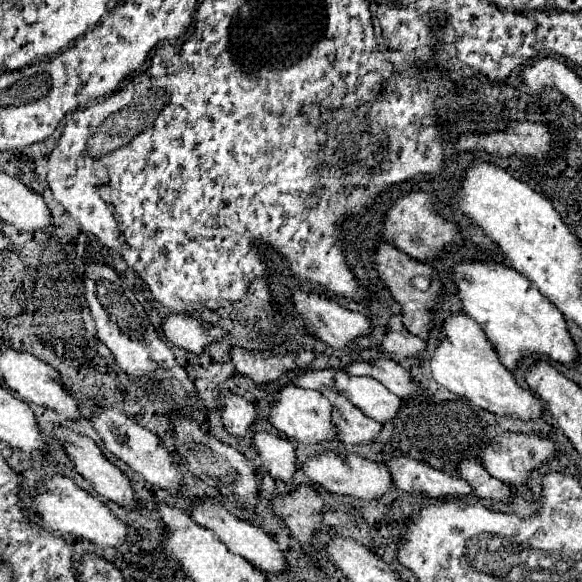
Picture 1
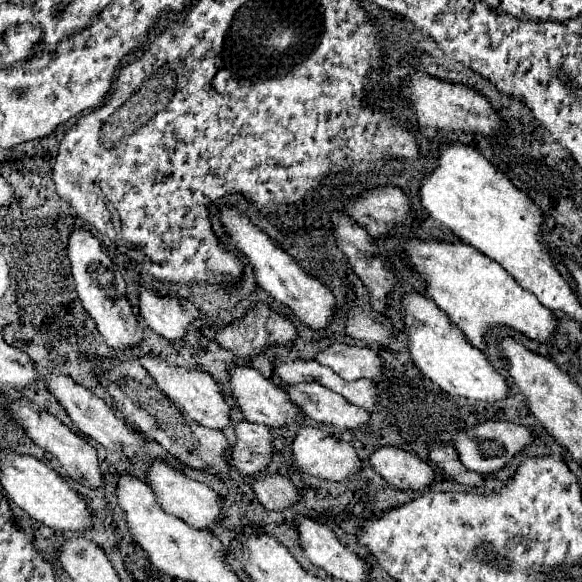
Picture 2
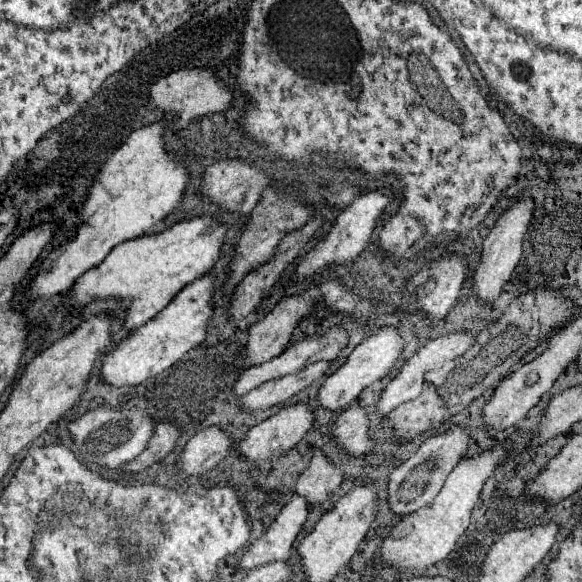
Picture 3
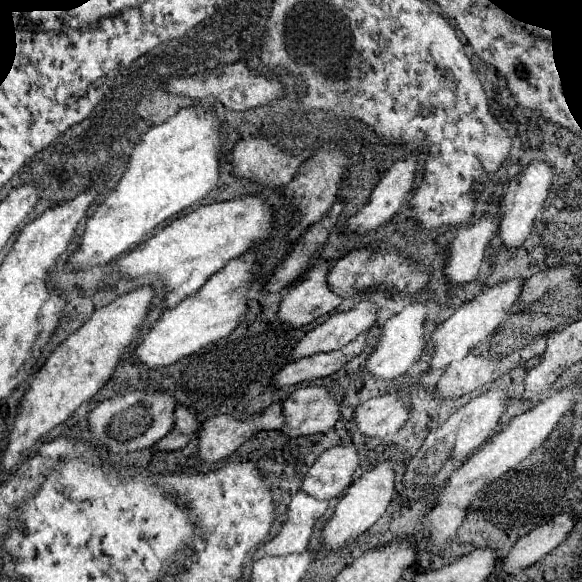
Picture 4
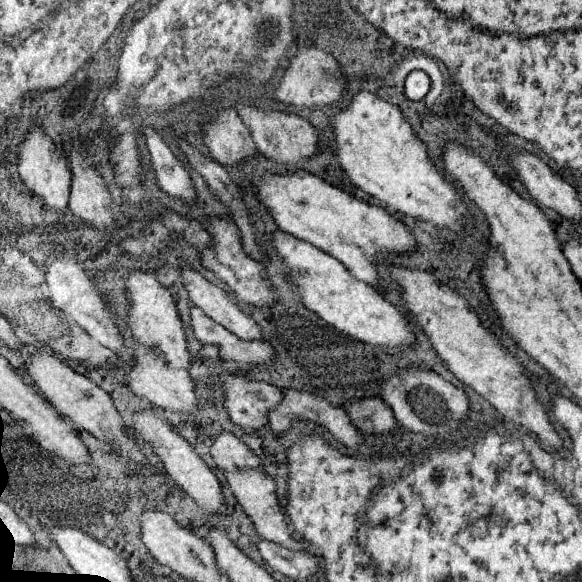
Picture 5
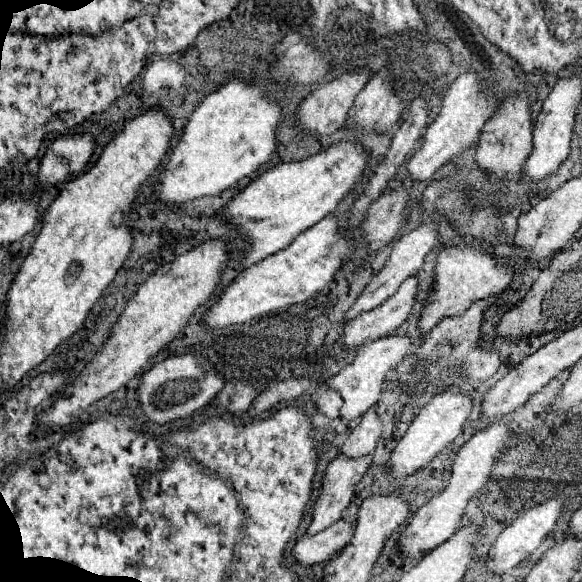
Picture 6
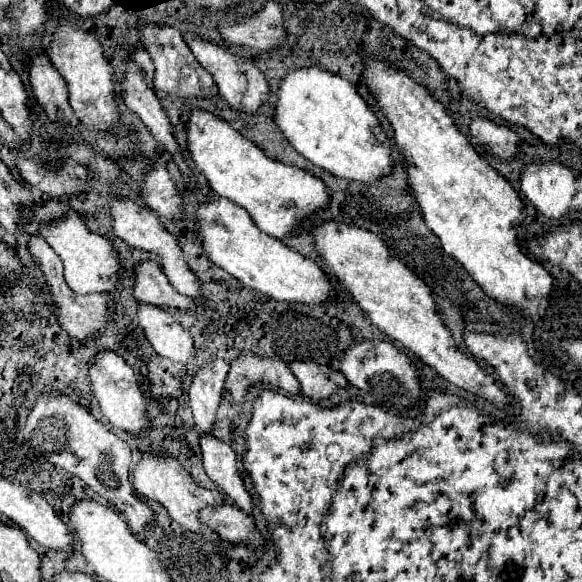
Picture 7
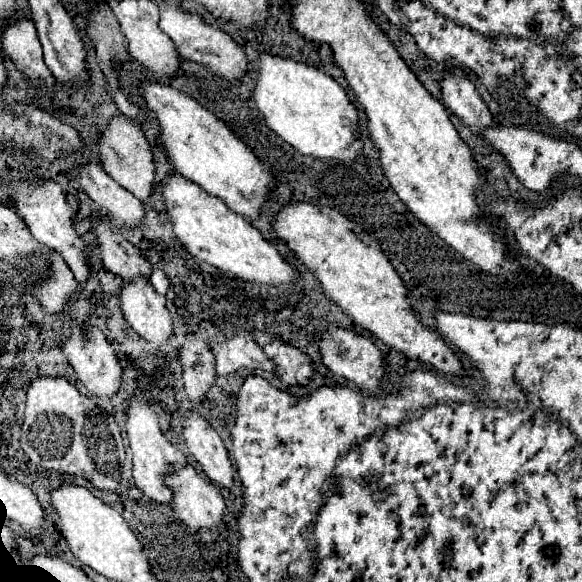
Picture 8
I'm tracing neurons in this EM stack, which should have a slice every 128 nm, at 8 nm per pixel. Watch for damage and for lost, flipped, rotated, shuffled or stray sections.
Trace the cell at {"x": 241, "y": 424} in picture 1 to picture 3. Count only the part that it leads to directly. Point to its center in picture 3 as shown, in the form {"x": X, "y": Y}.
{"x": 408, "y": 383}

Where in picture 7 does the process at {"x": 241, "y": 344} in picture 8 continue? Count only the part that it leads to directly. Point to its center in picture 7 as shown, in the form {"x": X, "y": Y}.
{"x": 246, "y": 372}

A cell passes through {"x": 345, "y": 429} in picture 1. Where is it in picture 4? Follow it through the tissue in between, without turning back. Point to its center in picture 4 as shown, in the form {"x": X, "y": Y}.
{"x": 323, "y": 365}

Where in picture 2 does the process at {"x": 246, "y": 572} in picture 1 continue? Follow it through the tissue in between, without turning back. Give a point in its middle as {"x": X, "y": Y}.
{"x": 185, "y": 553}

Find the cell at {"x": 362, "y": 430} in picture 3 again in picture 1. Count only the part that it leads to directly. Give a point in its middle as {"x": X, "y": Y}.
{"x": 279, "y": 455}

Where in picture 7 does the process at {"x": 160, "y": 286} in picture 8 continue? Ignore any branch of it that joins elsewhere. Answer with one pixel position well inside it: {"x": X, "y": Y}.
{"x": 141, "y": 229}

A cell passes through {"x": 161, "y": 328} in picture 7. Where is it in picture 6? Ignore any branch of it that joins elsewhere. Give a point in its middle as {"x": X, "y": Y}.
{"x": 359, "y": 385}

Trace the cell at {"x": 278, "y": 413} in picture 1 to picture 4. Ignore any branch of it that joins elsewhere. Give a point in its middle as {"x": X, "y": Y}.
{"x": 401, "y": 343}

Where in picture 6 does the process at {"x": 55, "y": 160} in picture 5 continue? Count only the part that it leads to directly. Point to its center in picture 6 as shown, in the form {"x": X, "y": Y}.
{"x": 551, "y": 134}

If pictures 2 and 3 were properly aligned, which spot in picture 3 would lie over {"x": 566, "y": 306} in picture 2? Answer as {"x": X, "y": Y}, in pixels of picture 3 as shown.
{"x": 15, "y": 306}

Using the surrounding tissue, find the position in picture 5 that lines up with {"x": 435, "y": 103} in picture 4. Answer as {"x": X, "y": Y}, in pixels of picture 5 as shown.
{"x": 146, "y": 103}

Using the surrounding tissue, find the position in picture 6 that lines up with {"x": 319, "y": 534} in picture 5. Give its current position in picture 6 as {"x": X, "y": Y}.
{"x": 262, "y": 534}

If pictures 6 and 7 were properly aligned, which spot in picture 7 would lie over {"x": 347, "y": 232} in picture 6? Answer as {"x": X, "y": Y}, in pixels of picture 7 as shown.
{"x": 234, "y": 232}

